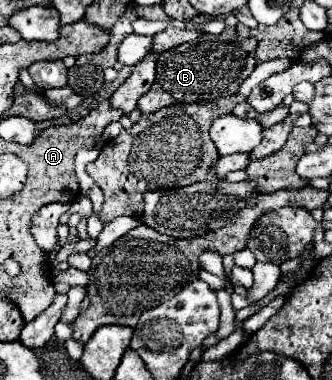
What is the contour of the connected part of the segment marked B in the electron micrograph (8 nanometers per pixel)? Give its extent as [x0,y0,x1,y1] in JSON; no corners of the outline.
[138,27,256,113]

